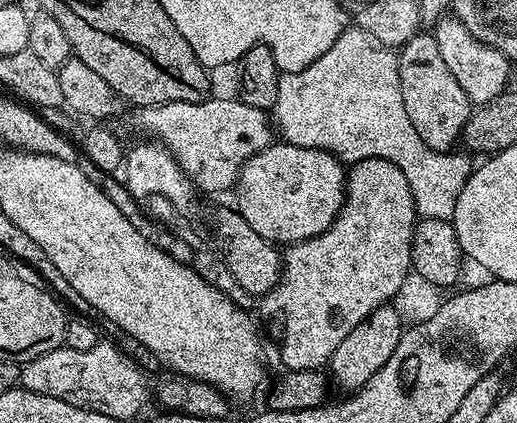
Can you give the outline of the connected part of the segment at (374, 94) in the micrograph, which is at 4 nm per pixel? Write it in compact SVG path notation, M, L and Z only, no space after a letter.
M356 24L343 29L339 40L335 40L335 44L331 44L331 48L327 48L327 52L323 52L315 64L299 72L282 74L279 96L275 96L272 113L280 137L299 148L334 154L342 164L362 162L368 158L391 160L391 164L395 164L395 168L407 176L407 184L411 184L411 196L421 218L450 221L455 212L455 203L459 200L459 192L463 192L463 184L467 184L475 169L474 159L468 153L436 150L423 144L423 136L415 132L415 124L411 124L407 116L407 104L403 104L397 54L390 47L379 44L371 32Z

